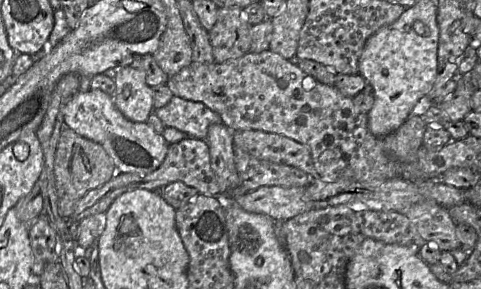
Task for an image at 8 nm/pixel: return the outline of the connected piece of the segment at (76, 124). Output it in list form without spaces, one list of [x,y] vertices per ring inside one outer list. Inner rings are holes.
[[[91,89],[77,92],[63,108],[65,125],[78,135],[102,145],[117,172],[146,174],[155,171],[164,161],[169,143],[147,123],[128,120],[116,107],[113,97]]]

